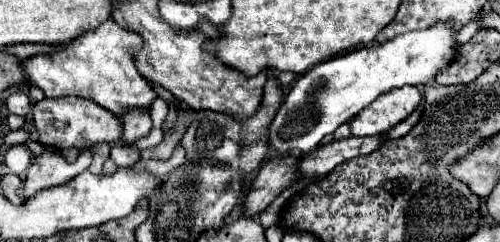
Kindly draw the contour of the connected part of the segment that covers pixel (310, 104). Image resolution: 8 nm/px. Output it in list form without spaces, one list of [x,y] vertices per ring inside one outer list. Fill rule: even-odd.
[[[438,24],[428,30],[400,34],[384,44],[362,46],[314,66],[296,80],[284,98],[280,110],[268,126],[268,146],[280,154],[308,154],[320,144],[324,136],[332,134],[340,124],[350,122],[380,94],[406,84],[426,86],[434,82],[434,76],[446,68],[458,52],[454,38],[456,34],[448,26]]]

